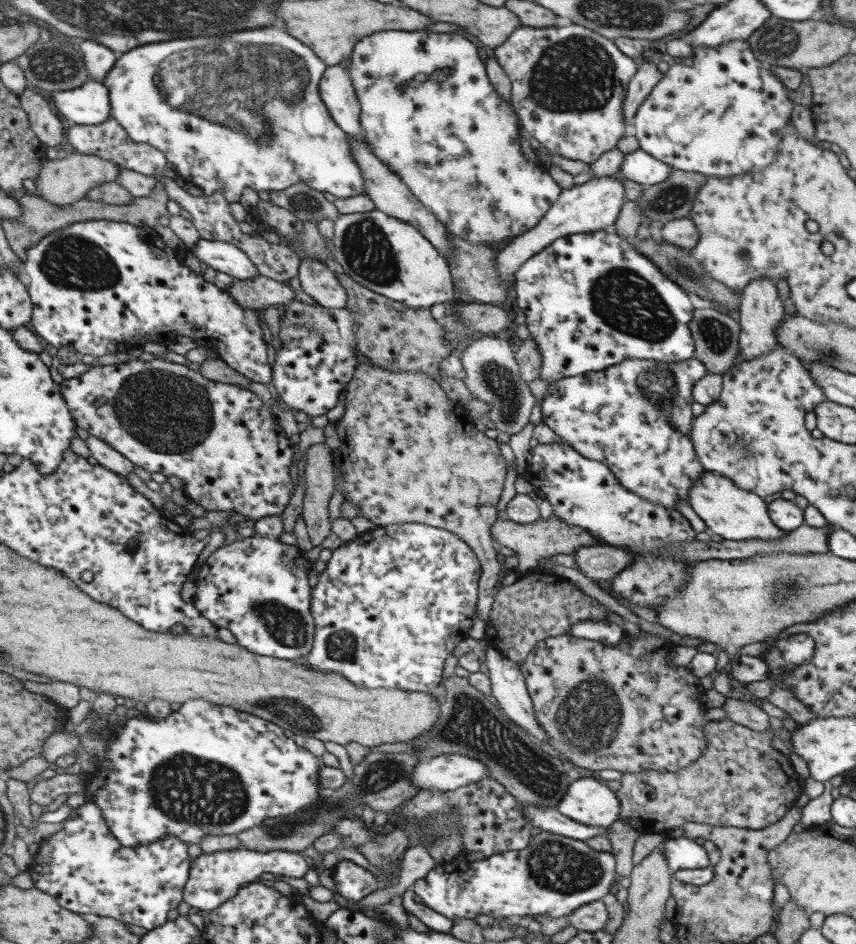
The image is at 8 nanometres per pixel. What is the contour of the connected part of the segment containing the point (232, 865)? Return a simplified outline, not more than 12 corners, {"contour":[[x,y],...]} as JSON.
{"contour":[[237,848],[191,861],[183,901],[205,914],[264,872],[302,878],[302,854]]}

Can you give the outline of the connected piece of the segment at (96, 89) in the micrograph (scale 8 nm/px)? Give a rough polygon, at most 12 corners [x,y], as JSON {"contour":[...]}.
{"contour":[[106,86],[48,94],[70,124],[98,125],[111,117]]}

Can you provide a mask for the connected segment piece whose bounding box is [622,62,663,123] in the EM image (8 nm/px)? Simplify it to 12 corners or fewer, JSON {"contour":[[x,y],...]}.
{"contour":[[644,62],[628,84],[624,119],[632,122],[638,108],[663,74]]}

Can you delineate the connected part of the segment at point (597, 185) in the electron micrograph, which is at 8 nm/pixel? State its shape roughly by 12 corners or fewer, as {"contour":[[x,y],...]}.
{"contour":[[613,175],[561,190],[496,255],[503,282],[556,239],[612,230],[627,201]]}

